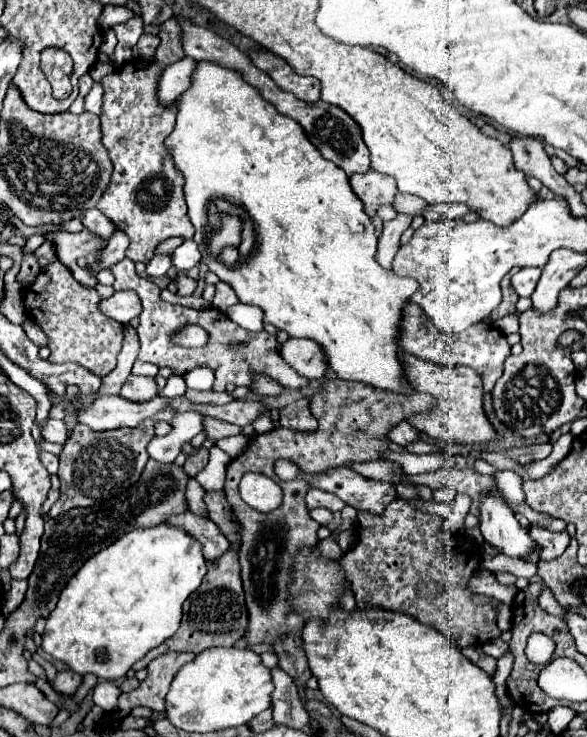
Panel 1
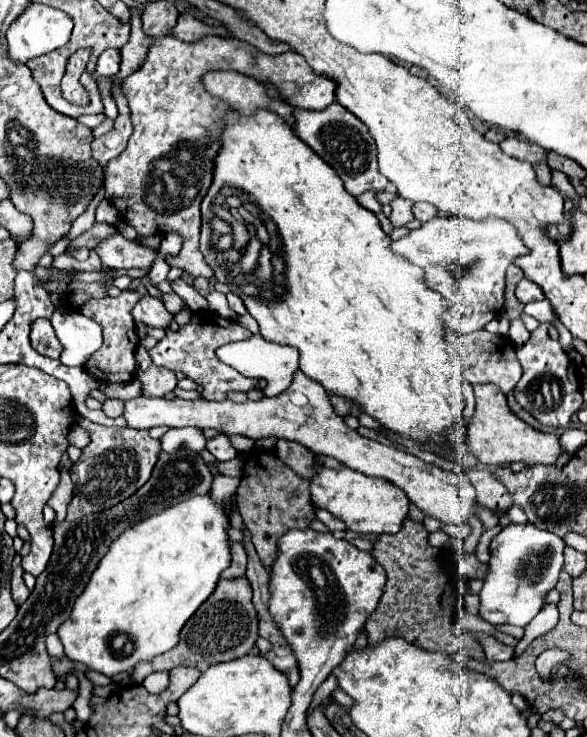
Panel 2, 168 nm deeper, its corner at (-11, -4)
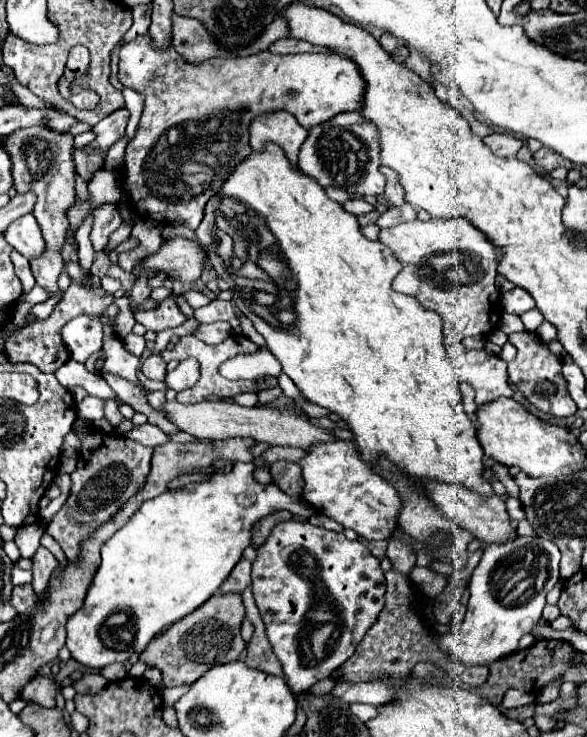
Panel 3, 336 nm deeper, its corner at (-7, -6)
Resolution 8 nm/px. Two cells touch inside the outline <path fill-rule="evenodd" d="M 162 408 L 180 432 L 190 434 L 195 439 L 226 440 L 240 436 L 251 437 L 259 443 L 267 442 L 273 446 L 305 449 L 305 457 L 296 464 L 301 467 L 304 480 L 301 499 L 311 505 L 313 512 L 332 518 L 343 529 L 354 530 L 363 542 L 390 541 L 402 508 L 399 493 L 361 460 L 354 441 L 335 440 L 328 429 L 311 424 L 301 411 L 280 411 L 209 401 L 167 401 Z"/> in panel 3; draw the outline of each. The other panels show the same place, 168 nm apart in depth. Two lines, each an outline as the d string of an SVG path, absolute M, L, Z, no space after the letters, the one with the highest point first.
M167 401L162 407L168 413L170 422L179 428L180 432L190 434L195 439L226 440L231 438L251 437L259 443L269 443L273 446L288 446L299 449L306 449L322 442L334 442L335 439L328 433L328 429L315 426L309 422L306 414L301 411L271 410L261 407L246 407L236 403L209 402L179 403L179 401Z
M354 441L322 442L304 451L305 457L296 463L304 480L301 499L311 505L313 512L332 518L343 529L354 530L363 542L390 541L402 508L399 493L361 460Z

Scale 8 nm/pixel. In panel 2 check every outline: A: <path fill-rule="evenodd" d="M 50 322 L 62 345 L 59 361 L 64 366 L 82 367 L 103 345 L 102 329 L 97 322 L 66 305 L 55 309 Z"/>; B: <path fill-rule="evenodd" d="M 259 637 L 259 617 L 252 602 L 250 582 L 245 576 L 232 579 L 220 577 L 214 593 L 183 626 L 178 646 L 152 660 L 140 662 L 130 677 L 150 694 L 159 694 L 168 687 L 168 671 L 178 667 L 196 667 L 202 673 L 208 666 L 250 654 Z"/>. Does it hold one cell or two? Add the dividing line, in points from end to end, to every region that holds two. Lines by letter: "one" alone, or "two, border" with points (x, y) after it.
A: one
B: two, border (167, 672), (154, 671), (149, 673), (142, 680), (142, 683)

